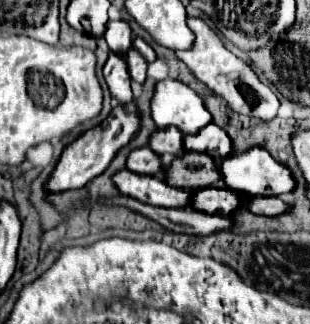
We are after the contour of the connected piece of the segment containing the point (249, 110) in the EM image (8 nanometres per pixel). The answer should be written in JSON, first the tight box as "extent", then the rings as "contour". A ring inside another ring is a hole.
{"extent":[177,18,279,120],"contour":[[[189,18],[189,28],[195,34],[195,42],[189,50],[177,52],[179,60],[183,60],[189,70],[203,82],[207,84],[215,94],[219,94],[233,112],[237,114],[245,114],[245,116],[255,116],[261,120],[273,120],[279,108],[279,100],[273,94],[273,90],[269,86],[265,86],[263,82],[259,82],[257,74],[251,70],[251,66],[247,62],[243,62],[241,58],[237,58],[233,52],[229,52],[221,38],[201,20],[201,18]]]}

